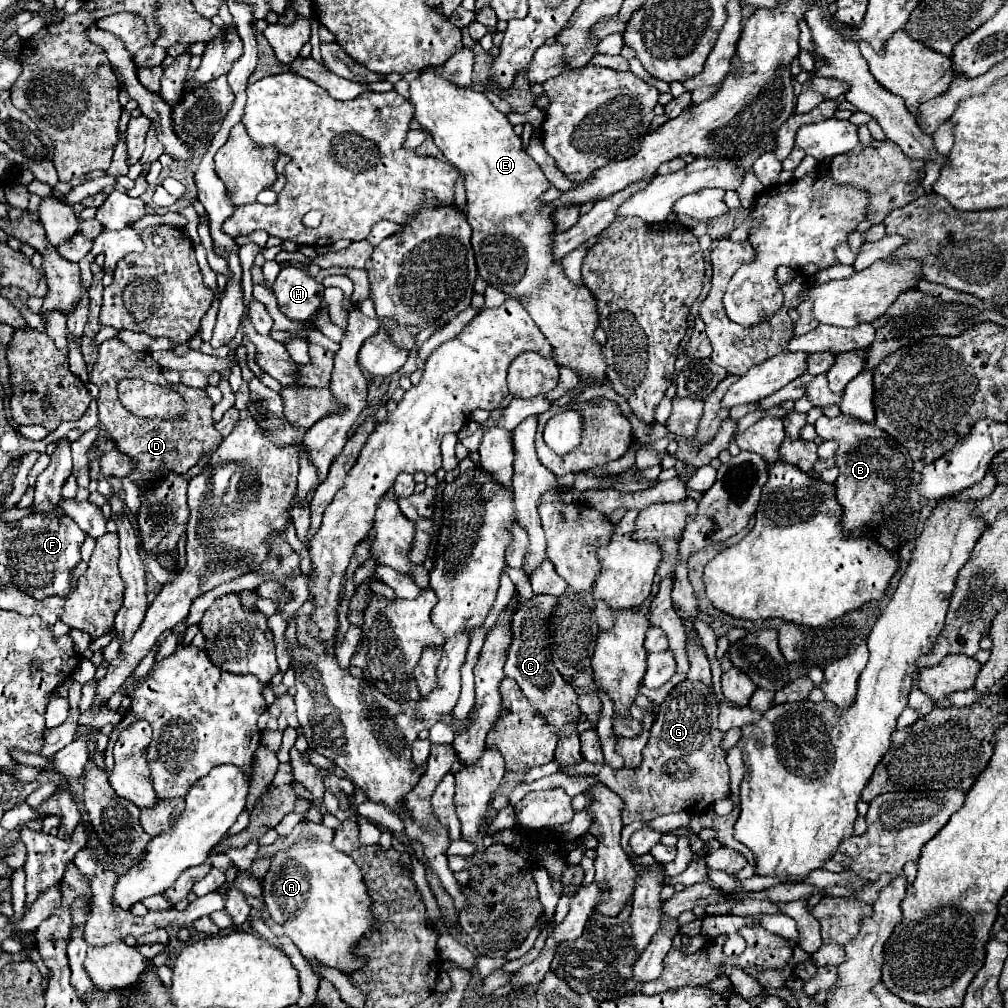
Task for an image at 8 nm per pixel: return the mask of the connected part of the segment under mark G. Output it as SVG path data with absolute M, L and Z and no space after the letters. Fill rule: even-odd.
M700 682L678 684L660 704L656 720L650 728L650 738L644 760L638 768L612 770L610 766L598 766L580 760L574 766L566 766L564 774L598 774L604 786L616 792L624 800L622 822L632 824L634 820L650 820L660 814L688 812L702 814L716 800L730 796L730 776L726 764L726 752L720 748L722 732L718 730L718 706L714 694Z

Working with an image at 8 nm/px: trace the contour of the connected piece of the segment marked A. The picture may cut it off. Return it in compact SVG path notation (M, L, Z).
M308 836L300 844L292 844L286 850L280 850L272 856L270 868L262 878L262 896L272 920L280 922L286 928L288 938L300 948L302 956L310 960L318 960L328 966L336 966L342 972L352 972L362 966L352 954L352 946L370 932L376 922L370 914L370 896L366 894L366 886L362 882L360 868L354 864L350 856L340 852L328 842L320 842L316 836Z

